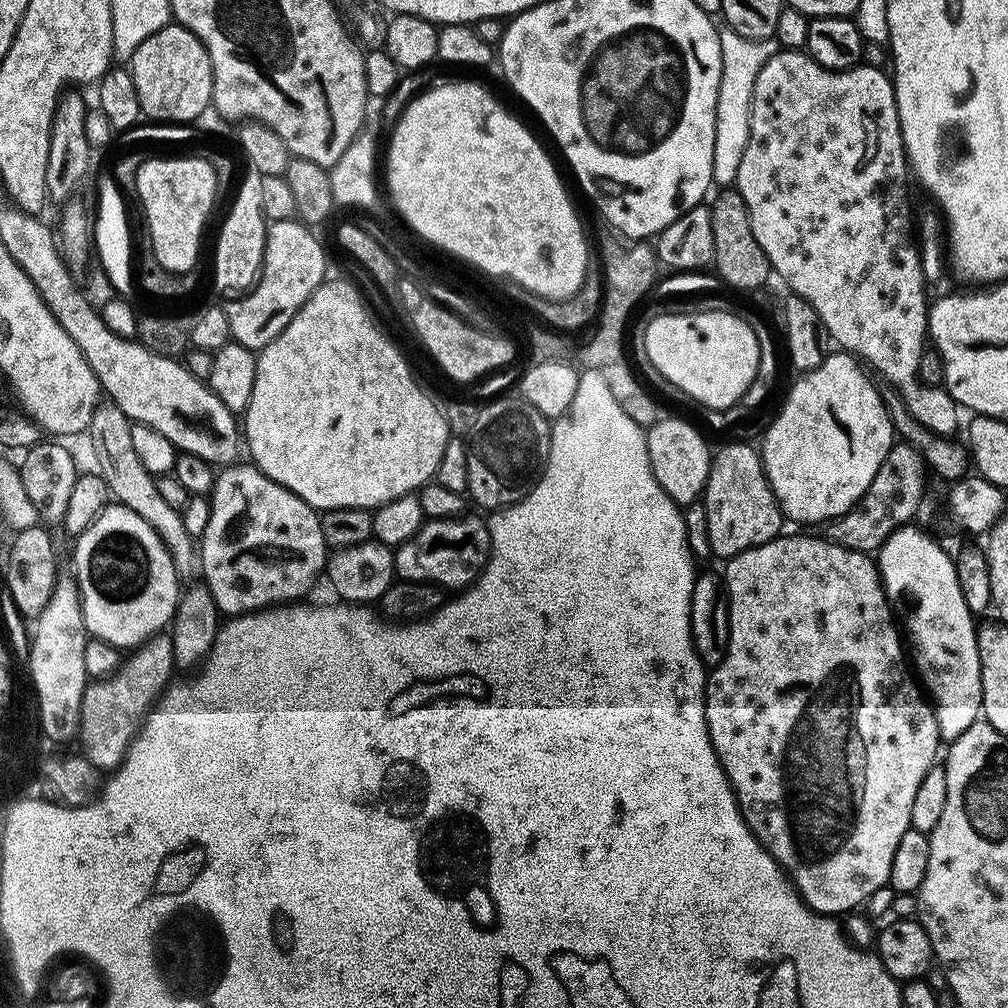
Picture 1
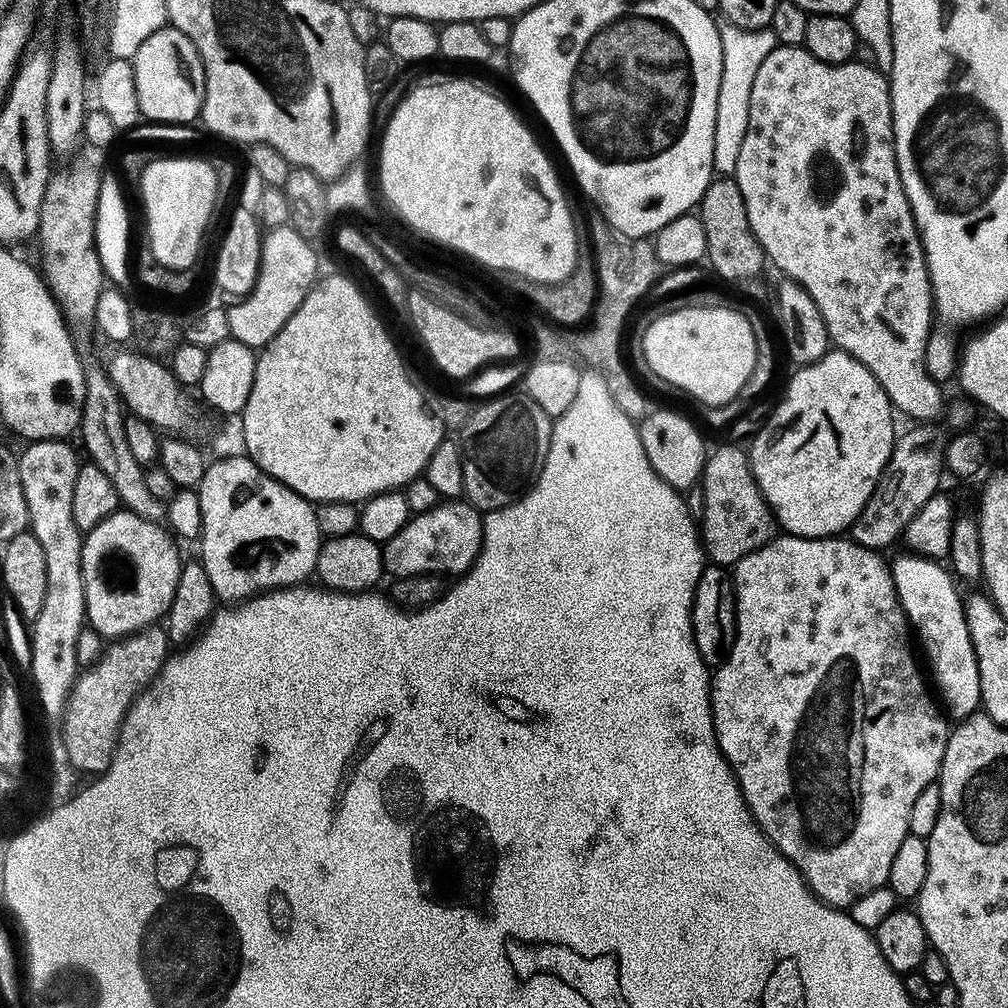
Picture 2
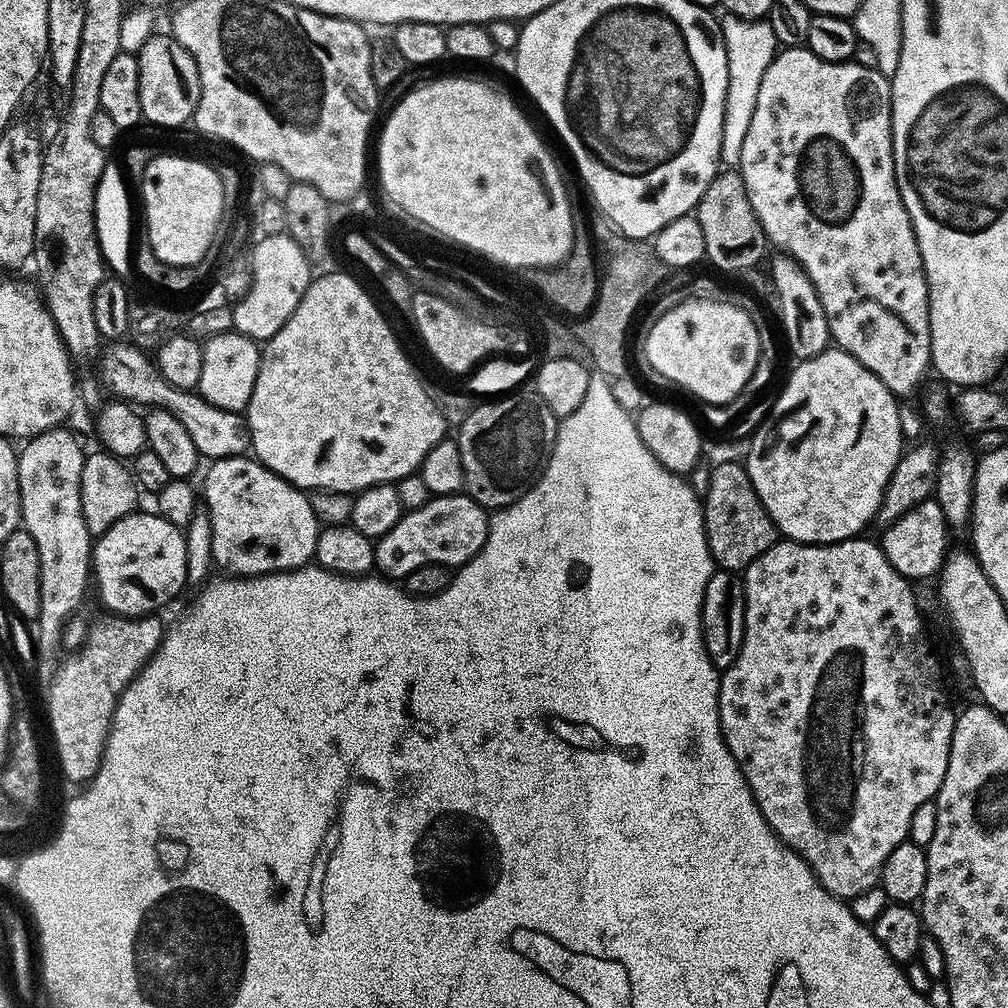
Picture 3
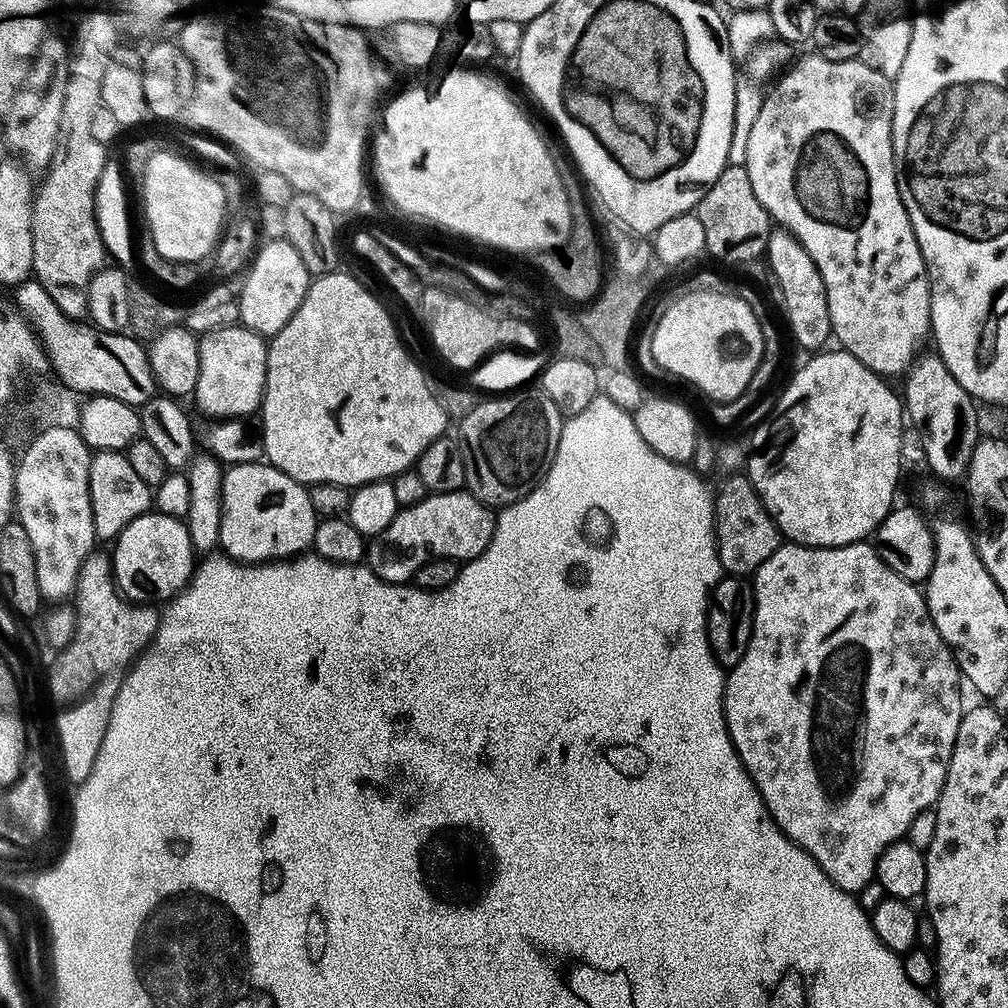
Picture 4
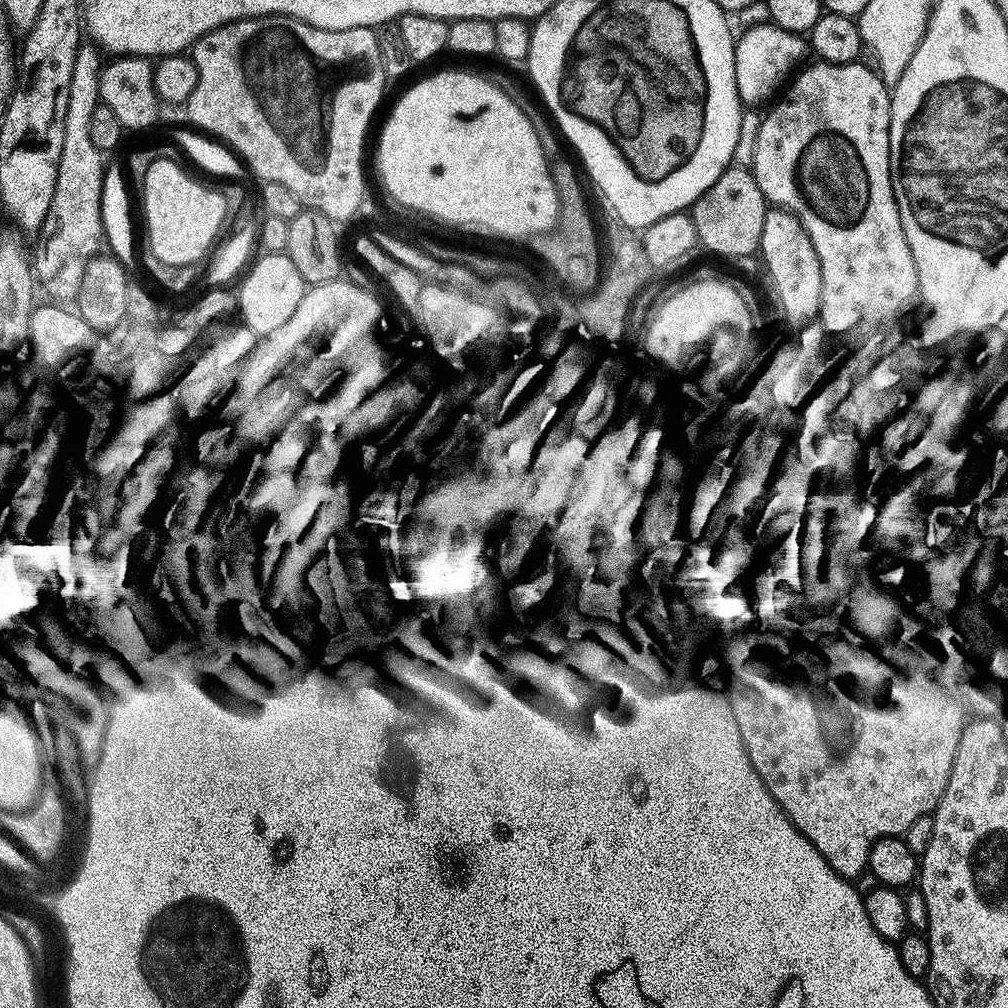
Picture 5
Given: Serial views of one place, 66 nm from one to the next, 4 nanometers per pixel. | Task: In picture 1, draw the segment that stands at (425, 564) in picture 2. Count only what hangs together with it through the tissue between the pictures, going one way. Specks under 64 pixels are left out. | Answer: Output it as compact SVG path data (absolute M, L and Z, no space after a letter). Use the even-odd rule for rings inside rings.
M457 514L442 520L425 519L420 529L406 543L395 549L395 575L404 582L431 582L441 589L456 588L464 590L476 583L477 576L484 570L484 565L490 559L492 539L488 533L488 525L483 519L469 514Z

